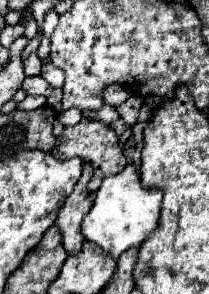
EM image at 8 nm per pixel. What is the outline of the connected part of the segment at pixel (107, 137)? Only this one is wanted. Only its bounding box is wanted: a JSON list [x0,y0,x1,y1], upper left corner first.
[52,119,126,193]

